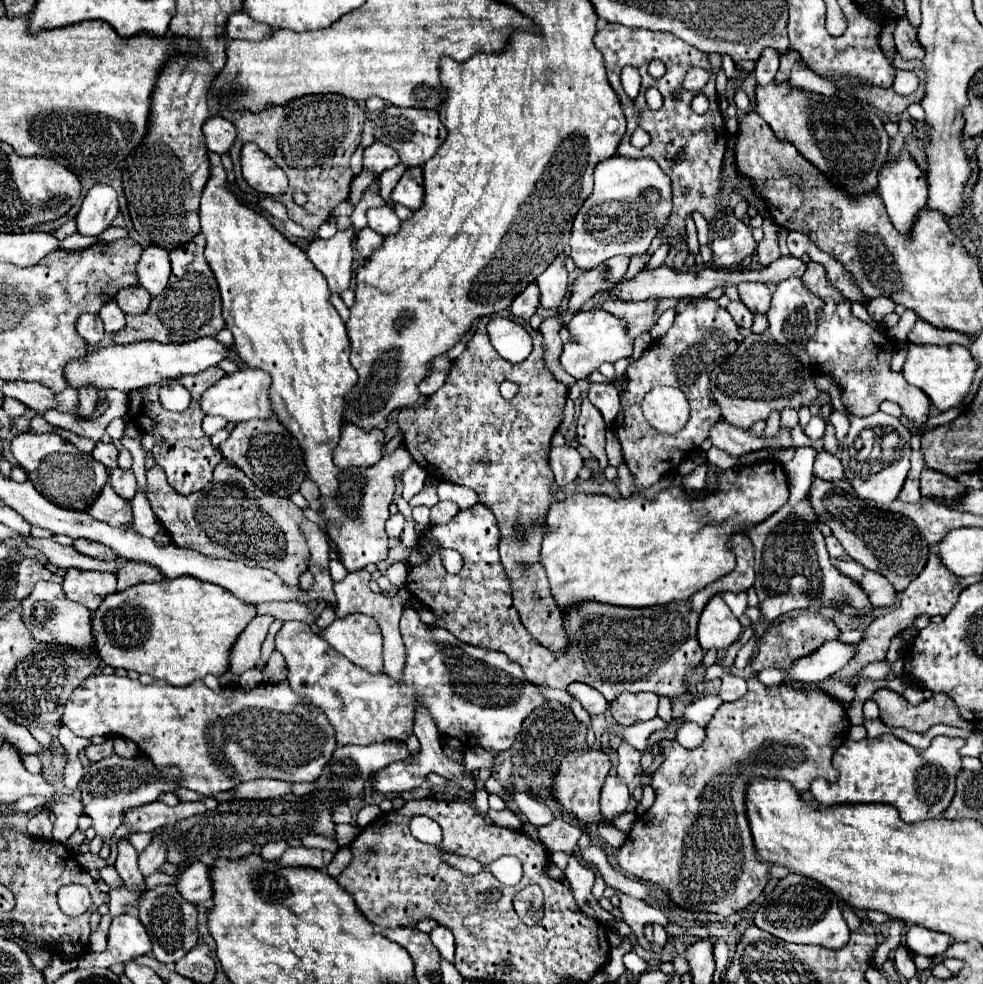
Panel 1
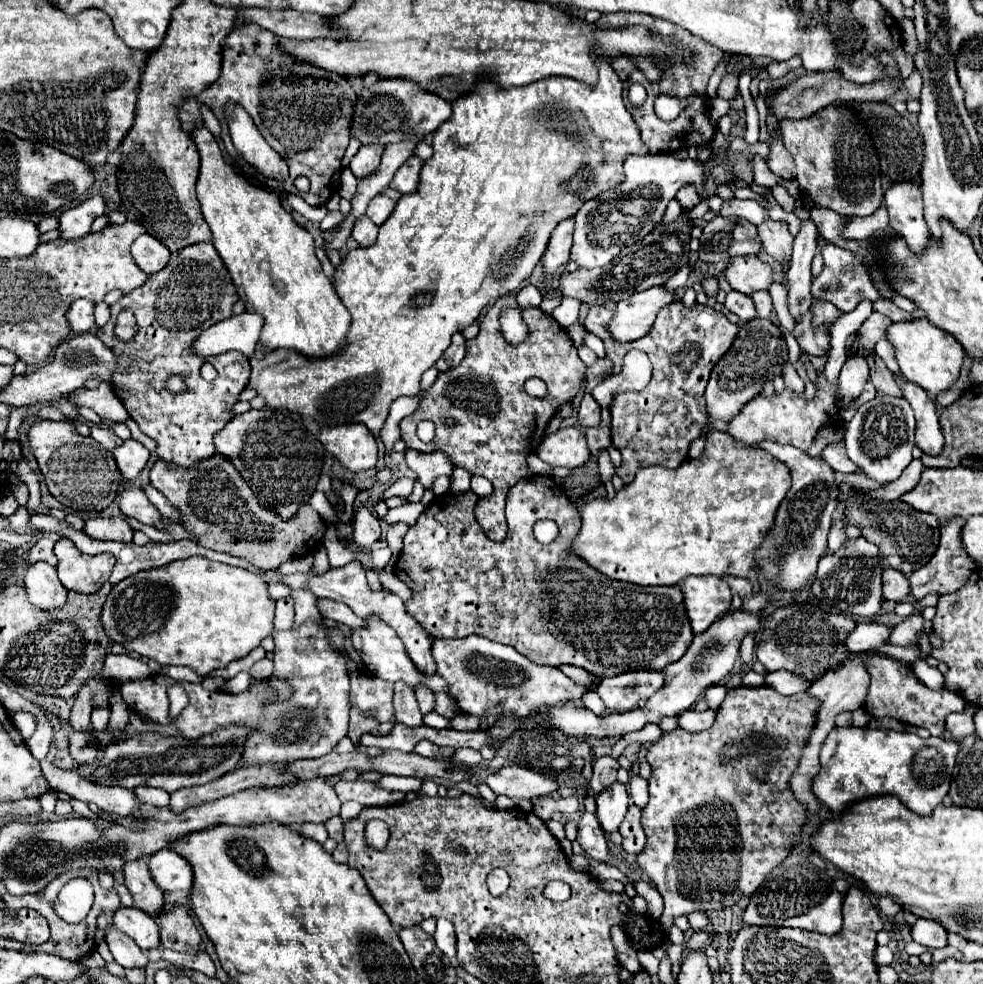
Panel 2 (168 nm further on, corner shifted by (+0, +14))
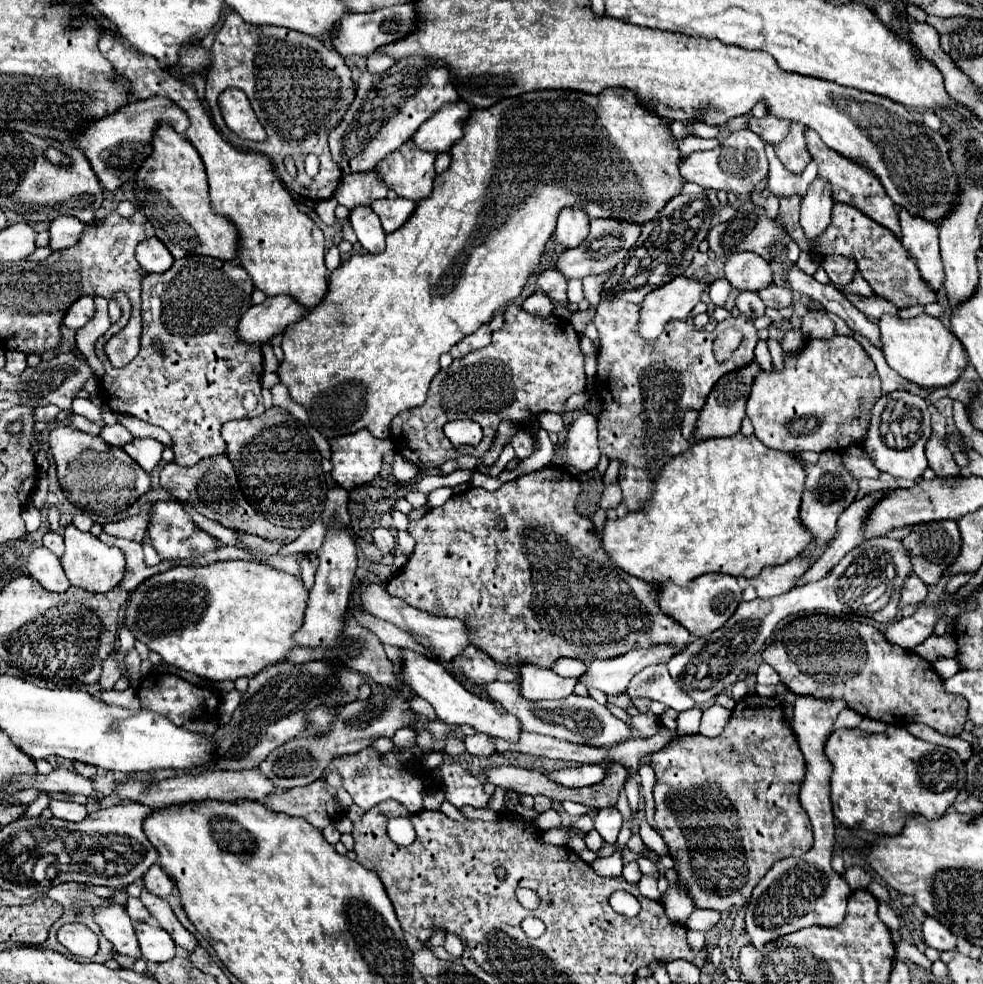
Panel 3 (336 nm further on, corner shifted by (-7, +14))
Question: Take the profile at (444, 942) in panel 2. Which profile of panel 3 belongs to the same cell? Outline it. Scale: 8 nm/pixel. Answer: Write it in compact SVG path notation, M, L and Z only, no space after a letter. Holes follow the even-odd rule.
M446 933L444 949L446 949L450 955L454 955L456 959L460 959L460 955L462 955L462 951L464 951L464 947L462 947L462 941L460 941L460 937L458 937L456 933Z

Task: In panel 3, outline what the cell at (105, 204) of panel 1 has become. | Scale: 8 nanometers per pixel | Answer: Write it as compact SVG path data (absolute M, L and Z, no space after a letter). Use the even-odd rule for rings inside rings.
M68 215L56 217L50 225L50 247L52 247L52 251L68 249L68 247L76 245L76 241L86 231L86 227L88 227L88 223L82 223L76 217L68 217Z

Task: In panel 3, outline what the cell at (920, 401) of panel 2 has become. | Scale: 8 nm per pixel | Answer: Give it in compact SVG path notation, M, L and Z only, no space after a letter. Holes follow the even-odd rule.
M932 433L930 441L926 443L926 457L928 457L928 465L936 471L938 477L960 475L960 469L946 445L946 439L938 437L936 433Z

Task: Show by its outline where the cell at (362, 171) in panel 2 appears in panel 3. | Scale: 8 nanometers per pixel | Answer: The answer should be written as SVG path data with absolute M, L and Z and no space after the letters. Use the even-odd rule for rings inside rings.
M372 169L370 173L350 173L344 175L334 199L352 209L354 205L370 205L374 199L382 199L386 197L388 189L386 185L382 185L382 181L378 181L378 171Z

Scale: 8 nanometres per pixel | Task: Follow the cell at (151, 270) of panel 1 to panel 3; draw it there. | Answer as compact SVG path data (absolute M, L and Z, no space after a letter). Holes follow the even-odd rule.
M156 237L144 239L136 247L136 259L138 259L140 267L146 273L162 273L162 271L168 271L172 267L172 263L174 263L174 257L166 249L166 245L162 245L162 241L158 241Z

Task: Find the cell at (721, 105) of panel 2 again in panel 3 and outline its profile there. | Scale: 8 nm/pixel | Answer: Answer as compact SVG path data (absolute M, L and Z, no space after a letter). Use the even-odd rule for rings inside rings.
M698 122L688 129L691 135L704 139L718 138L720 135L718 126L711 127L704 122Z

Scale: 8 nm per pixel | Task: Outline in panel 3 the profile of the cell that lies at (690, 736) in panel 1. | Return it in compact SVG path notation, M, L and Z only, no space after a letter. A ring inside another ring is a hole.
M712 705L708 709L704 709L702 713L702 723L700 723L700 733L706 737L716 737L724 731L728 719L730 719L732 711L720 705Z

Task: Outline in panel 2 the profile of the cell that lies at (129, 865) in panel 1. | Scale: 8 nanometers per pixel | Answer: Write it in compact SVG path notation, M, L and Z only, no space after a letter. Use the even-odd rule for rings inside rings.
M127 861L123 877L125 877L125 887L129 889L137 909L145 911L151 917L163 913L165 909L163 893L159 893L159 887L155 885L155 881L151 881L145 861Z

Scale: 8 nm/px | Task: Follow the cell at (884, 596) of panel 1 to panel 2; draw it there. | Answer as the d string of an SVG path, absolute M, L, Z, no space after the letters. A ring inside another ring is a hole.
M885 569L883 573L883 595L889 601L903 601L911 595L911 587L909 587L909 579L899 573L897 569Z

